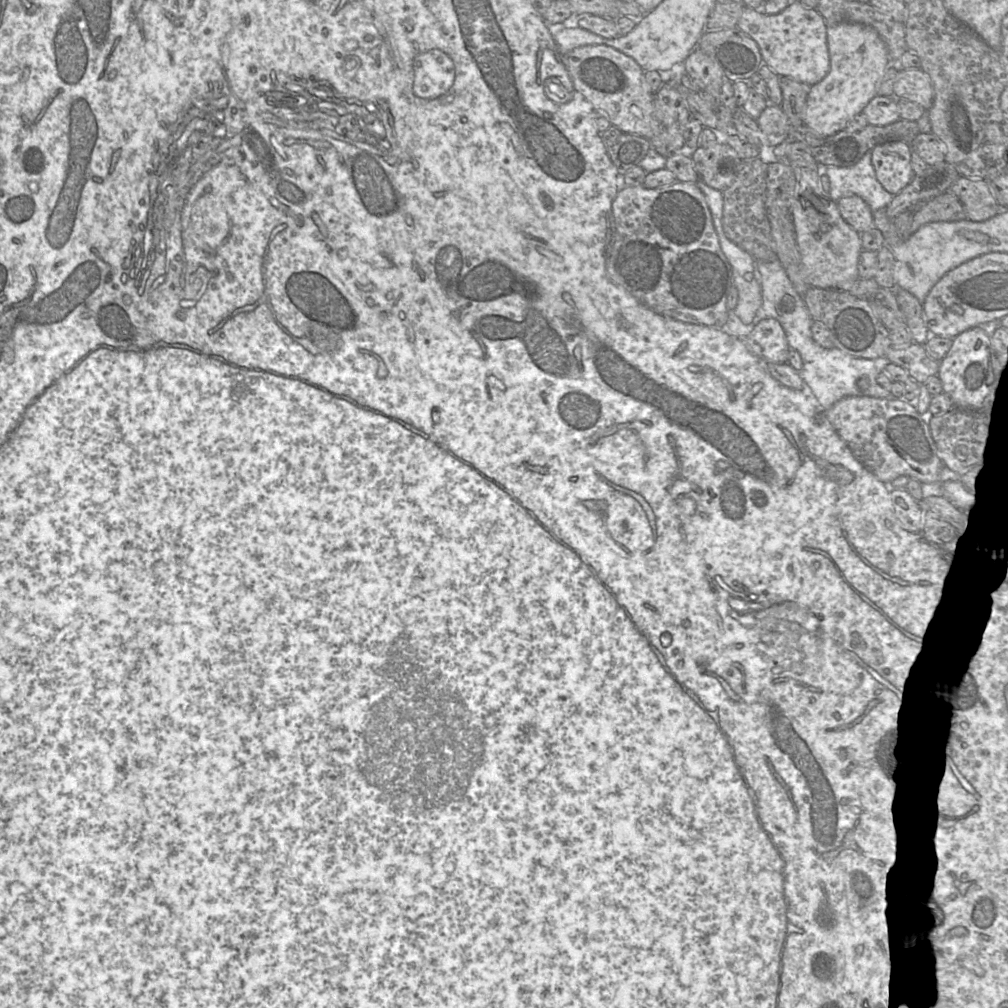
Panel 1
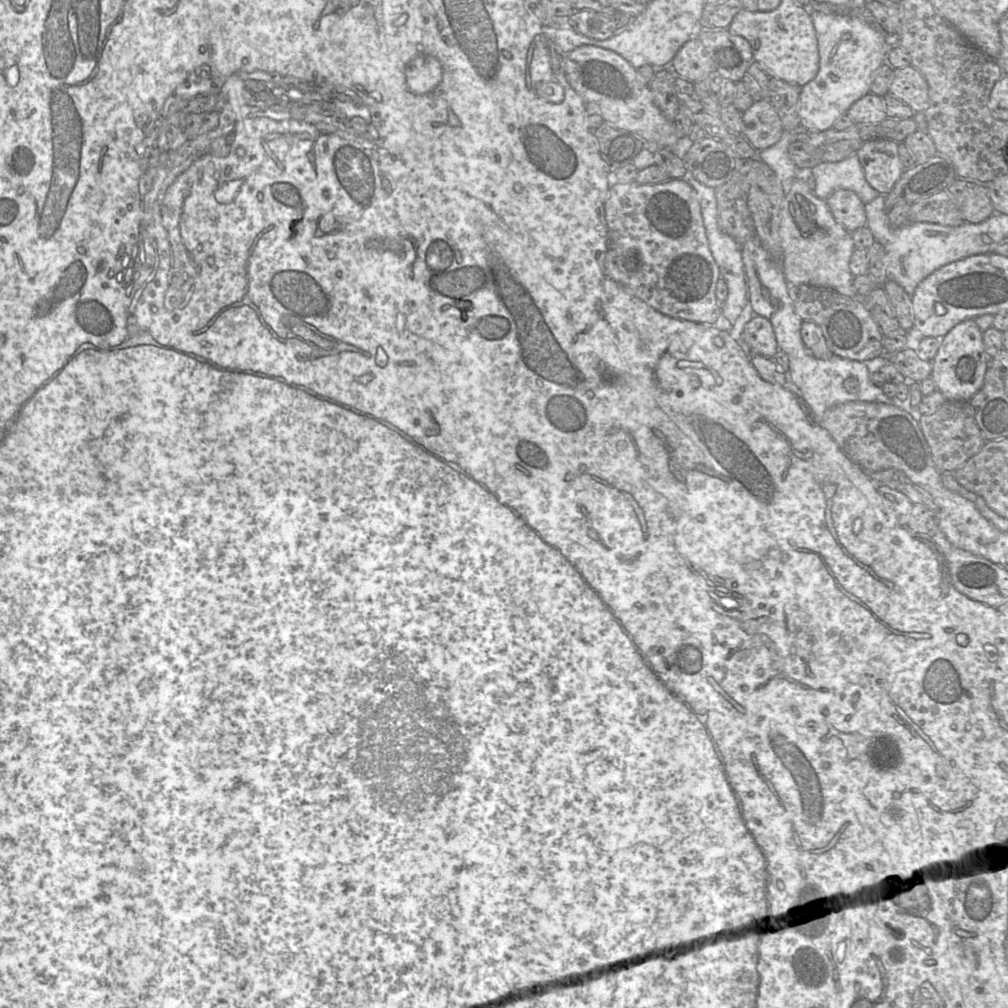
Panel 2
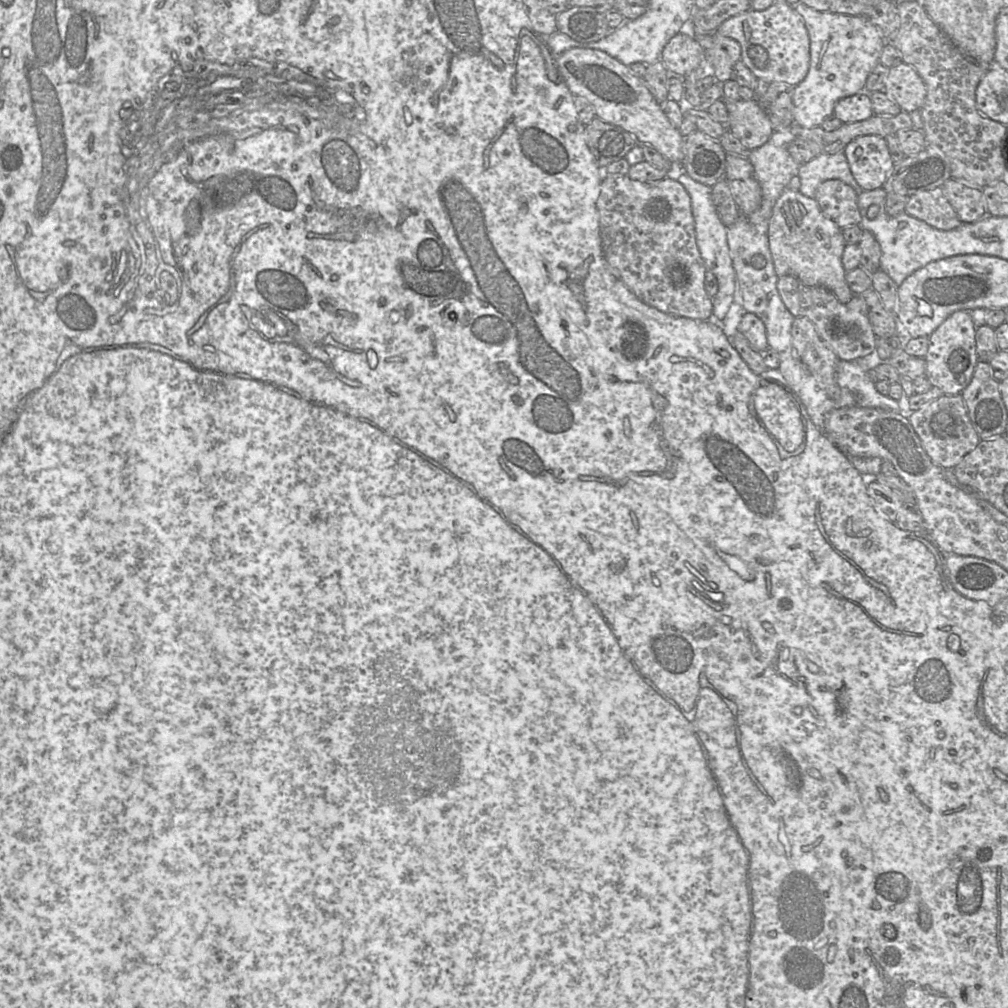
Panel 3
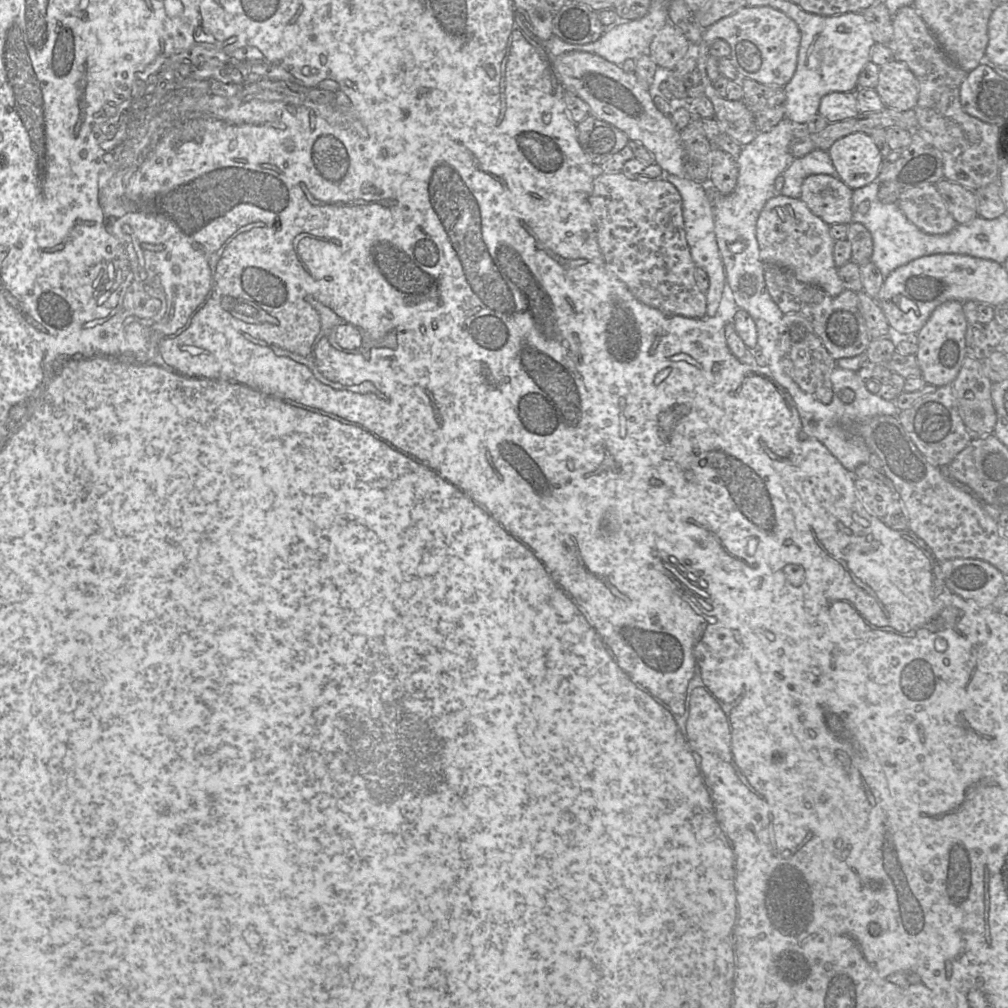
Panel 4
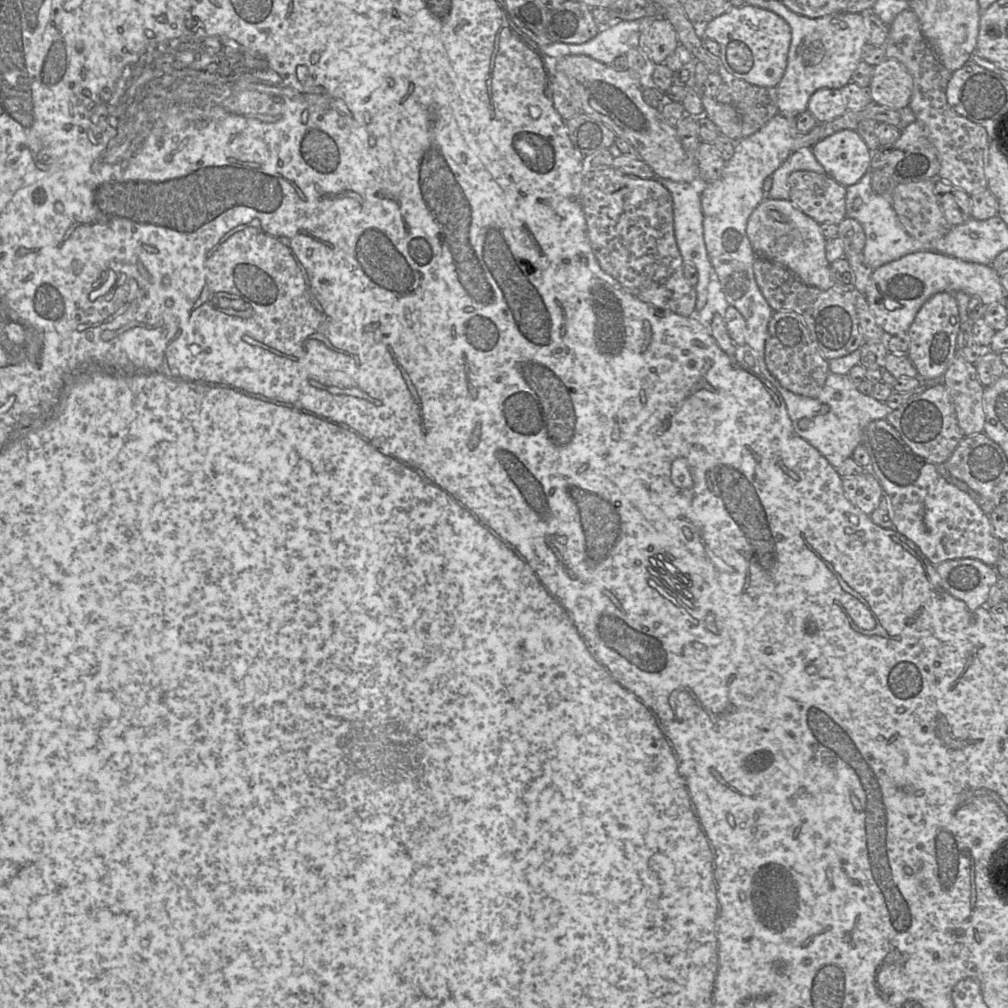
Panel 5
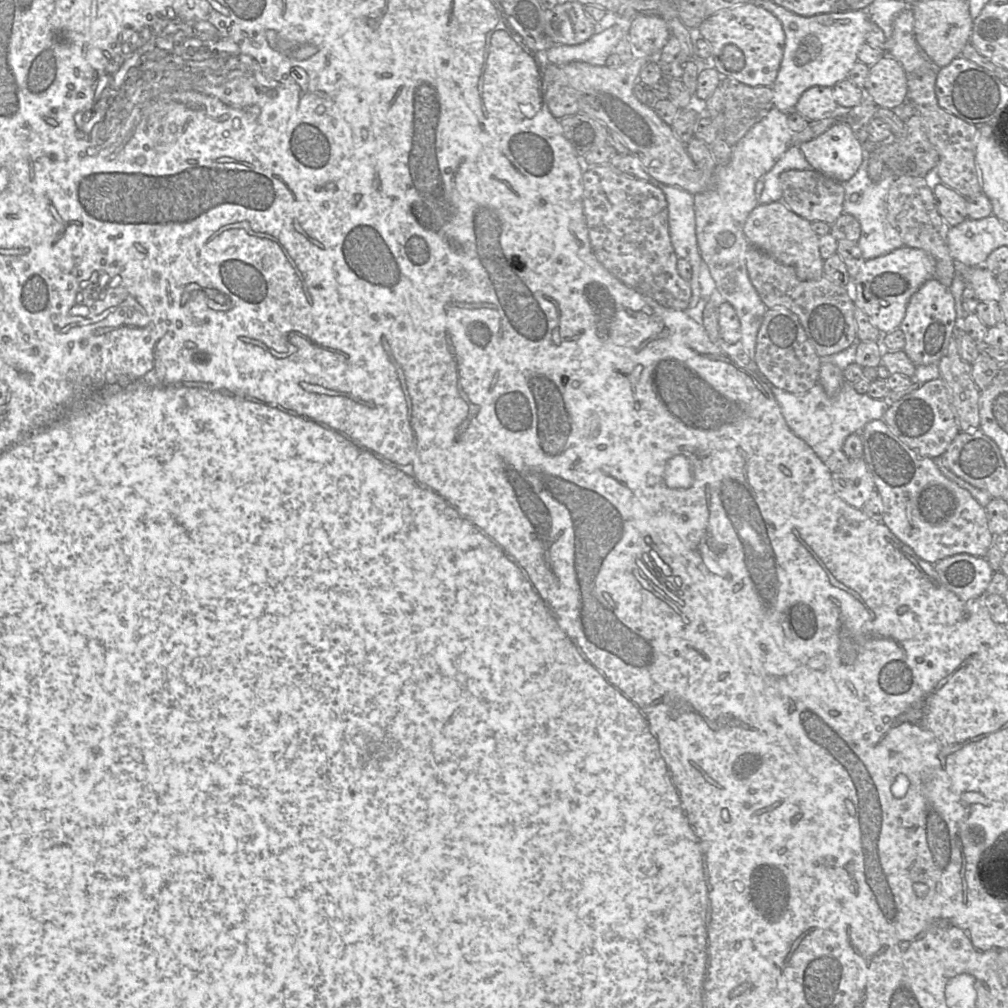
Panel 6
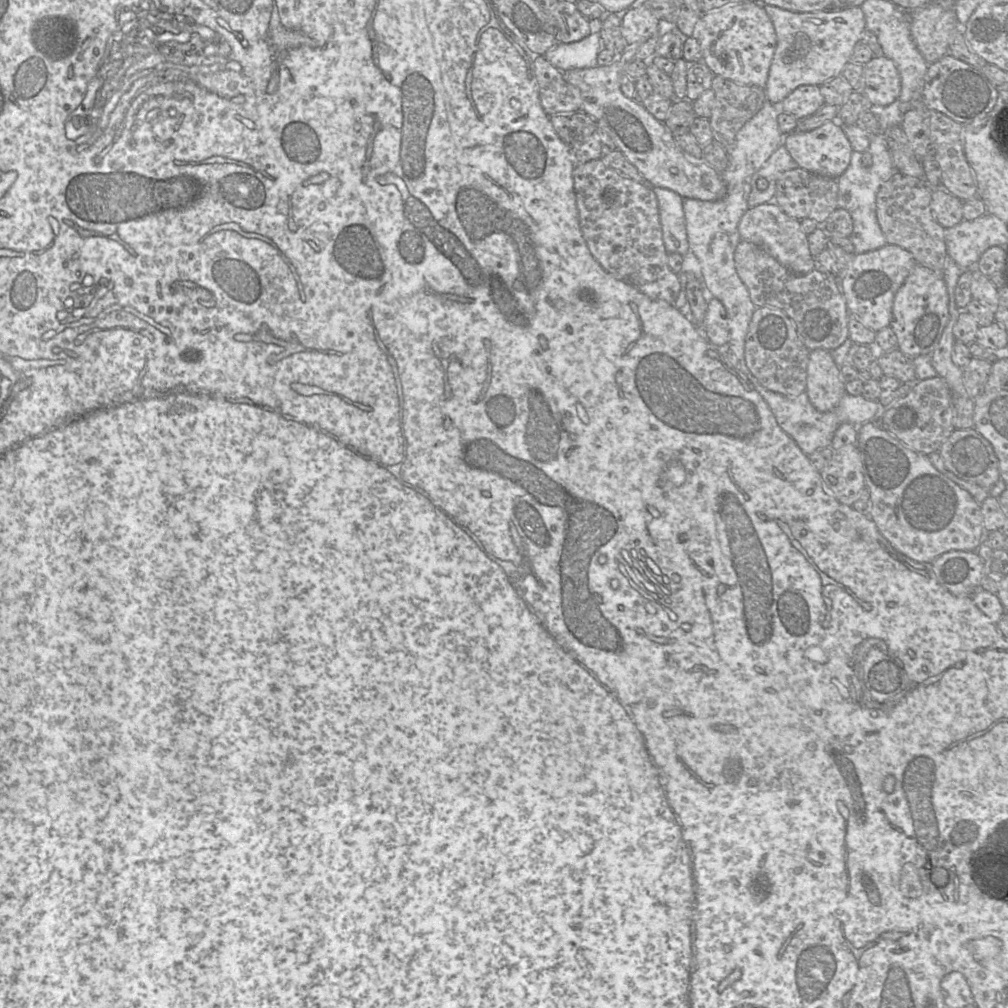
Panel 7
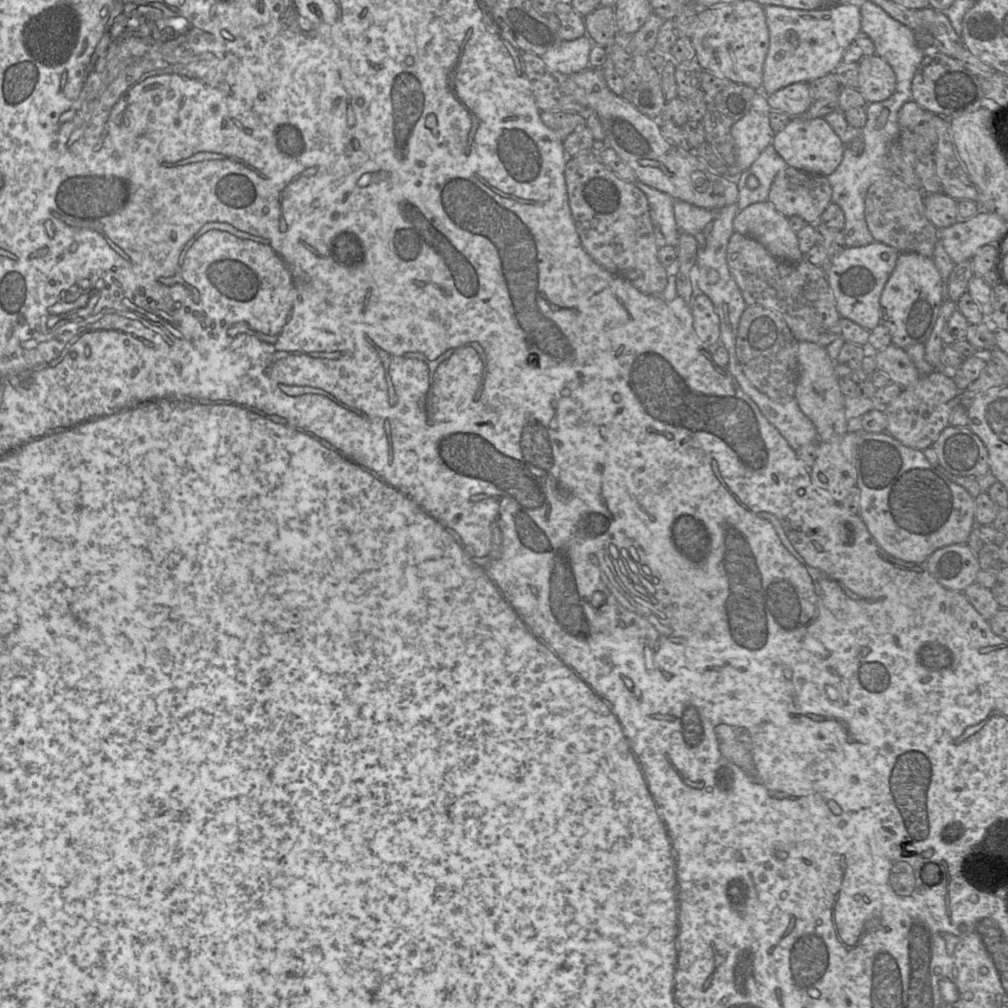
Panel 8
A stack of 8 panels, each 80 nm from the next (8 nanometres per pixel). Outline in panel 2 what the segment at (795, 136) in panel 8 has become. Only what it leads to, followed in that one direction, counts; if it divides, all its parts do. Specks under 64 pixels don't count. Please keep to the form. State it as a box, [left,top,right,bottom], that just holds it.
[856,139,904,194]

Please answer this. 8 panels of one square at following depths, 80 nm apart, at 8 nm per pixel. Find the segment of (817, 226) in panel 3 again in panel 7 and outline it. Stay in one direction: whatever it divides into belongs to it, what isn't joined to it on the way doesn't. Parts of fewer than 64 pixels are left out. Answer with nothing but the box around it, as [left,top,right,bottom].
[738,202,815,275]

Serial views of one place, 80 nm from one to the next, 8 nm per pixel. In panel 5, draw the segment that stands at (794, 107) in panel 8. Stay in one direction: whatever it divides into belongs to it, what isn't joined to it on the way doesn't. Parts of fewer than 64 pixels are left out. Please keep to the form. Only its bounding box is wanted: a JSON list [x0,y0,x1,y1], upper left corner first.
[807,88,848,123]

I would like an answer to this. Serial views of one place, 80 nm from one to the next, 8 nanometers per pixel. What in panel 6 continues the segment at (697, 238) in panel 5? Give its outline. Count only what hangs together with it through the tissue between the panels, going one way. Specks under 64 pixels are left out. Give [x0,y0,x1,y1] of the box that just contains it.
[654,180,710,308]

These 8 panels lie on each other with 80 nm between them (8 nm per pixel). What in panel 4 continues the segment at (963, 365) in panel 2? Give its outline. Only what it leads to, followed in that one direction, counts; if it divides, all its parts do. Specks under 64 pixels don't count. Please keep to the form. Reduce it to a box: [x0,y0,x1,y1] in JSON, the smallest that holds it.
[915,301,968,387]

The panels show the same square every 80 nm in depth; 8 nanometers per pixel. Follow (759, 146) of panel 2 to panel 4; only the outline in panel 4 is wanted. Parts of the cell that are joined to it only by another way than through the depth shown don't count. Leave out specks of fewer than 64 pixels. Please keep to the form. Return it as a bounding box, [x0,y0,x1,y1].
[707,85,760,146]

